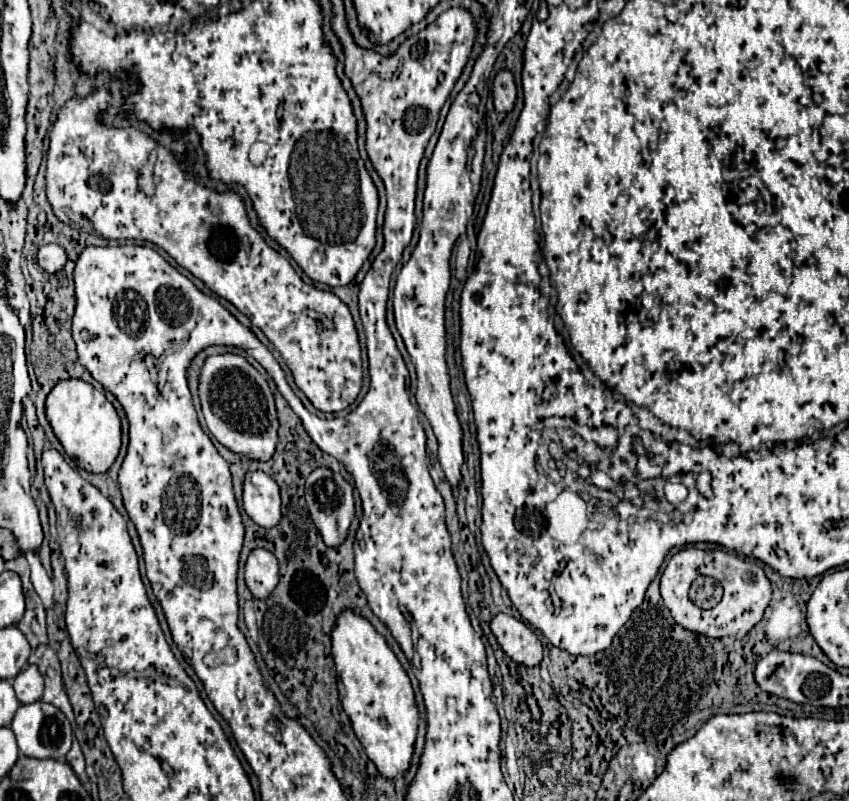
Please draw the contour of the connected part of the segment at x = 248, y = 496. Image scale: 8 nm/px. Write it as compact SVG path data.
M247 472L243 482L243 508L263 528L273 528L281 520L281 498L277 482L261 472Z

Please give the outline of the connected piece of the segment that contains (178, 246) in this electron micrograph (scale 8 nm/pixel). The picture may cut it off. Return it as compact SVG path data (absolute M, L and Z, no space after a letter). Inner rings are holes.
M99 88L95 94L85 98L73 96L59 110L47 152L47 198L55 216L71 226L87 218L91 220L95 232L107 240L133 238L161 246L171 258L175 258L179 266L203 280L215 294L229 300L239 312L243 312L255 326L263 330L293 372L295 384L317 410L341 412L351 406L361 390L363 368L359 338L347 304L343 304L333 292L317 290L315 286L305 284L289 260L269 248L265 240L249 226L243 200L235 192L219 194L195 184L195 180L189 178L185 164L179 166L179 160L163 146L157 144L155 148L155 140L137 128L109 128L105 124L97 124L95 116L109 106L109 100L111 94L105 88ZM153 150L159 156L159 162L155 164L155 194L147 196L139 186L139 170L149 162Z

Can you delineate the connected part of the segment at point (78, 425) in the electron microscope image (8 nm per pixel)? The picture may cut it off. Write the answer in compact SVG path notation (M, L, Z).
M69 378L61 380L61 384L57 384L53 392L49 392L45 406L47 420L69 458L73 458L77 466L87 472L107 472L121 448L121 426L119 416L105 394L83 380Z

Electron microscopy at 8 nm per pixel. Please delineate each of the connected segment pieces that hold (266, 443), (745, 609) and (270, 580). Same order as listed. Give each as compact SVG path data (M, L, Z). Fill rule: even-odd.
M213 354L205 360L199 376L199 400L209 432L229 450L269 460L277 444L277 412L267 380L237 354Z
M685 548L669 560L669 564L661 576L661 596L663 596L665 606L671 612L673 620L677 624L681 624L685 630L705 634L709 638L727 638L729 636L729 638L741 640L757 622L761 622L763 612L771 600L771 582L767 580L767 576L755 562L743 560L737 554L725 552L721 548L715 548L711 552L699 550L699 548ZM699 574L709 574L723 586L723 600L711 610L697 608L687 596L691 582Z
M263 548L251 550L245 562L245 582L255 598L267 598L279 580L277 558Z

